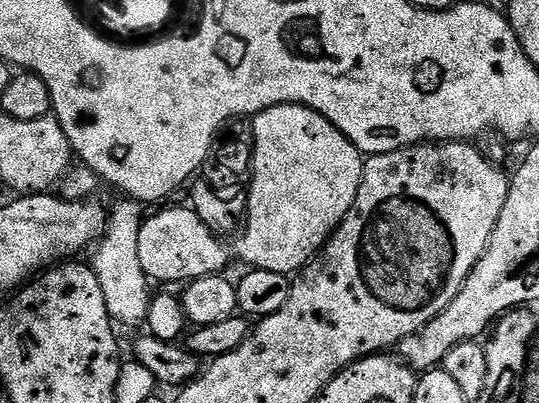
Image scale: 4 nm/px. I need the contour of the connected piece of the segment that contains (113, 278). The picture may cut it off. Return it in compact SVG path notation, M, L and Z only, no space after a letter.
M129 198L120 200L114 209L109 209L105 231L93 249L92 267L100 282L100 290L104 290L104 302L108 306L111 321L119 325L141 325L146 319L152 299L151 281L144 274L144 266L140 266L140 234L144 230L144 208L139 201Z

